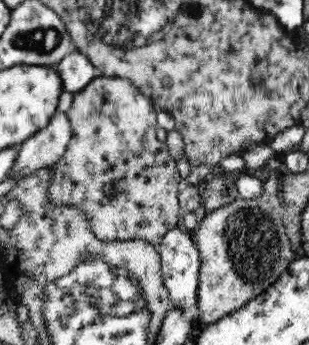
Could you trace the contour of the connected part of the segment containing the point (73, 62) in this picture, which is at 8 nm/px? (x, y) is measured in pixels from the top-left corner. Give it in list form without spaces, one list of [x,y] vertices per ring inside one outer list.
[[[76,49],[54,67],[63,83],[63,91],[77,92],[94,79],[94,66]]]

